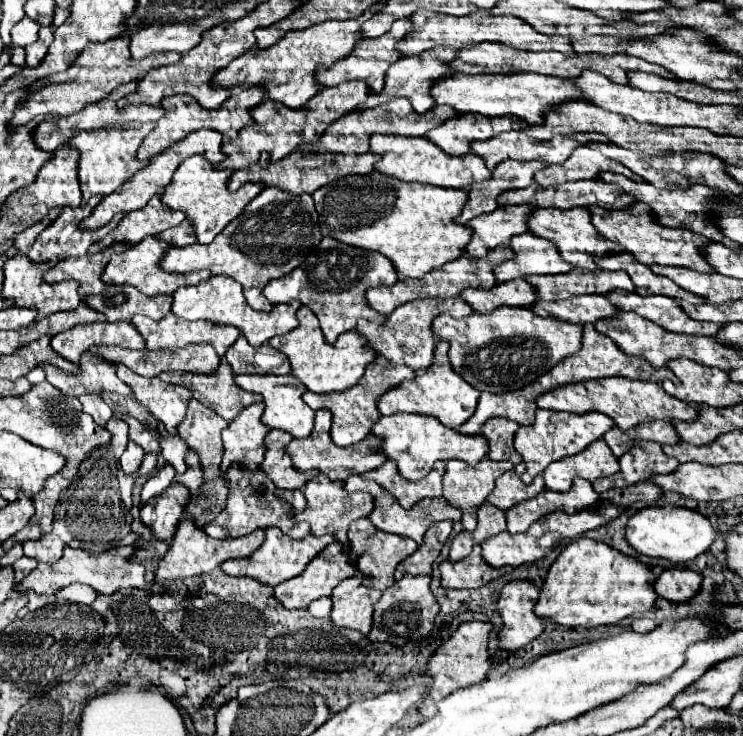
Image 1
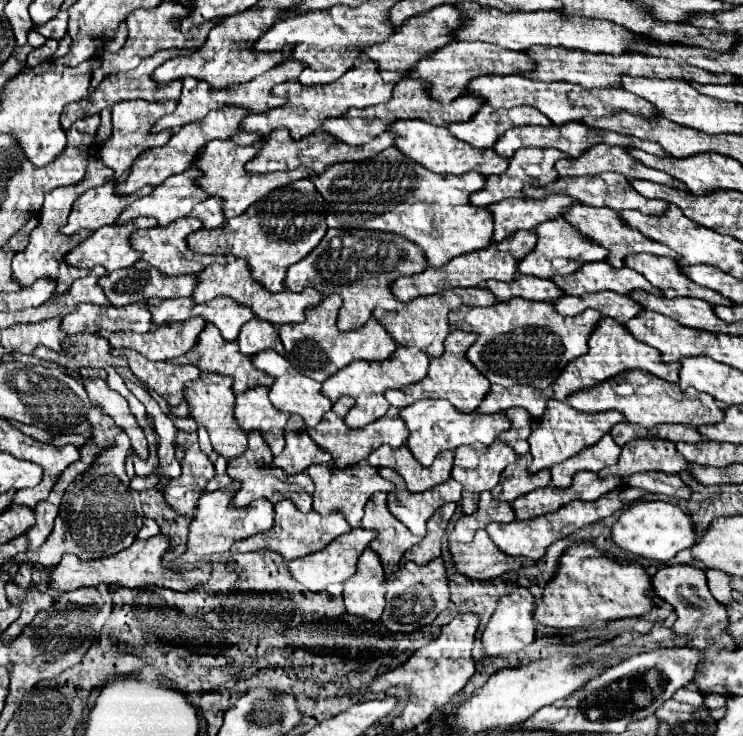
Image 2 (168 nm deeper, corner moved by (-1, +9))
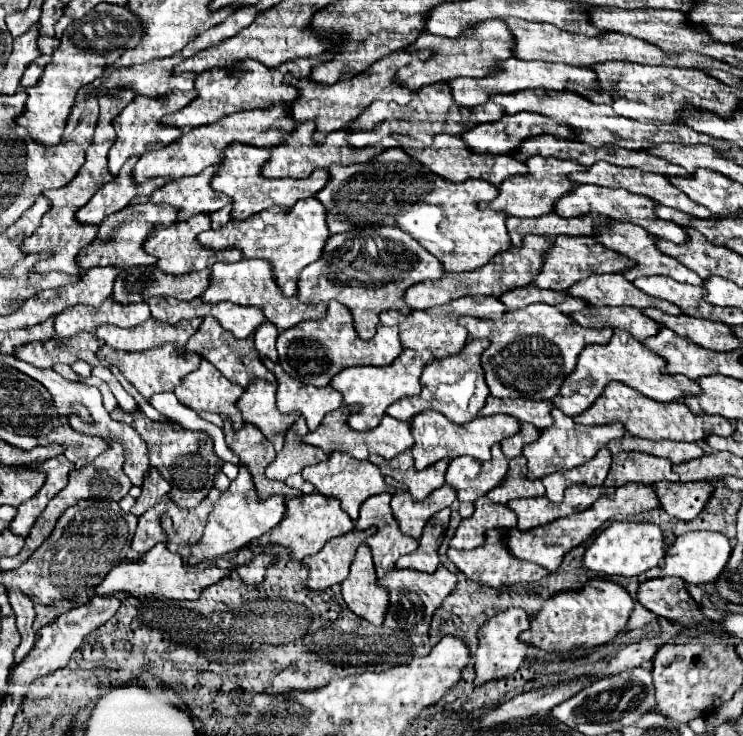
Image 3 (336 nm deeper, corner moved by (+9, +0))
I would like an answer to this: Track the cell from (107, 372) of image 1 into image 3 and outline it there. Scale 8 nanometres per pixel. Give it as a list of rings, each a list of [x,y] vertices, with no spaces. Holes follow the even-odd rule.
[[[81,332],[69,340],[51,338],[47,342],[29,342],[17,348],[17,358],[29,362],[37,368],[53,368],[57,362],[75,364],[77,360],[85,360],[91,366],[99,366],[97,350],[101,348],[101,340],[95,334]]]

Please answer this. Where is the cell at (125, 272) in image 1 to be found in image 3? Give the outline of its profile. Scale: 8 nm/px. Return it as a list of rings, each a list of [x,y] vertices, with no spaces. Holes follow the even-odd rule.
[[[201,214],[201,216],[193,216],[185,222],[179,224],[171,224],[171,226],[157,226],[149,232],[143,250],[151,256],[157,258],[157,268],[161,268],[161,272],[165,274],[189,274],[189,272],[199,272],[205,268],[211,268],[215,262],[239,262],[243,256],[239,250],[223,250],[223,252],[211,252],[205,250],[199,242],[197,242],[197,234],[203,230],[211,228],[211,220],[209,216]]]

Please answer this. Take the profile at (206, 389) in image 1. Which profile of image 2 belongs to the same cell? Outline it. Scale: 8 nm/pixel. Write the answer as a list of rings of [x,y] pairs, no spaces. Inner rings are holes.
[[[207,321],[205,329],[199,333],[199,339],[197,343],[193,345],[193,349],[189,353],[185,353],[183,357],[179,359],[173,359],[173,361],[167,361],[167,363],[177,363],[177,365],[185,365],[185,363],[195,363],[199,365],[201,371],[215,371],[215,373],[223,373],[223,375],[229,375],[233,377],[235,385],[233,385],[233,391],[235,393],[243,393],[247,389],[253,389],[257,385],[273,385],[275,383],[275,377],[271,377],[269,373],[261,373],[259,369],[253,367],[253,357],[251,355],[243,355],[239,351],[239,345],[237,341],[225,341],[219,333],[219,329]]]

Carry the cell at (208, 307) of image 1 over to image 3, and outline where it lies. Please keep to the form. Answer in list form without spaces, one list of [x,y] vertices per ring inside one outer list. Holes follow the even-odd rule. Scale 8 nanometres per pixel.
[[[247,258],[239,260],[235,264],[217,262],[211,268],[209,288],[203,292],[201,300],[209,302],[209,304],[225,300],[225,302],[233,302],[239,306],[255,306],[255,308],[263,310],[265,320],[273,322],[279,330],[287,330],[287,328],[297,326],[299,322],[305,322],[305,320],[321,320],[325,316],[325,310],[327,310],[325,302],[303,304],[295,296],[285,298],[271,276],[271,264],[267,260],[247,260]]]

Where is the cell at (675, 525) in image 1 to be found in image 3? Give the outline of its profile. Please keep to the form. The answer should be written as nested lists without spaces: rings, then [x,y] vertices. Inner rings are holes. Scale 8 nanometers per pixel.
[[[611,522],[605,530],[597,534],[593,544],[583,556],[585,570],[591,570],[601,576],[639,576],[653,566],[659,566],[667,554],[665,534],[659,526],[651,522]]]

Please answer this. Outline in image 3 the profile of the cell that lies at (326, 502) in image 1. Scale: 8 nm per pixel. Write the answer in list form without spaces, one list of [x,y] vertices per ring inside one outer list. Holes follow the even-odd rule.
[[[333,452],[325,462],[321,464],[315,464],[315,466],[307,466],[303,472],[303,478],[307,482],[311,482],[315,486],[317,492],[321,492],[321,496],[327,496],[327,498],[337,498],[341,502],[341,508],[349,514],[349,518],[355,522],[357,516],[359,516],[359,508],[361,504],[369,498],[369,496],[375,496],[375,494],[383,494],[383,492],[389,492],[393,494],[393,488],[387,486],[383,482],[383,476],[379,472],[377,466],[373,466],[371,462],[367,460],[355,460],[351,458],[349,454],[341,454],[341,452]]]

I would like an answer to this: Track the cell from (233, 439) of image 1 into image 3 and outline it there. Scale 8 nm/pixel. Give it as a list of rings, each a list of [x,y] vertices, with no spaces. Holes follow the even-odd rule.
[[[253,380],[243,396],[237,400],[237,408],[243,414],[245,424],[257,426],[267,440],[273,442],[275,452],[281,452],[287,428],[297,420],[297,414],[281,414],[275,406],[275,384],[265,380]]]

